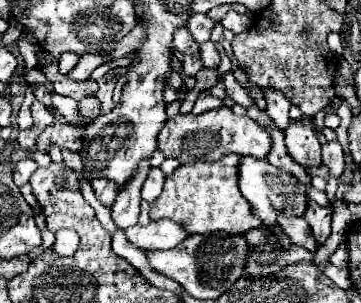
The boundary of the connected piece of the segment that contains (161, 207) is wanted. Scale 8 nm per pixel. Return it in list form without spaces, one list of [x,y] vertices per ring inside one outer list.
[[[224,155],[218,161],[196,161],[180,165],[172,175],[166,177],[162,195],[152,203],[150,219],[172,219],[180,223],[190,235],[194,233],[244,233],[248,229],[260,227],[260,219],[254,217],[250,203],[240,195],[236,183],[236,165],[240,163],[238,155]]]

